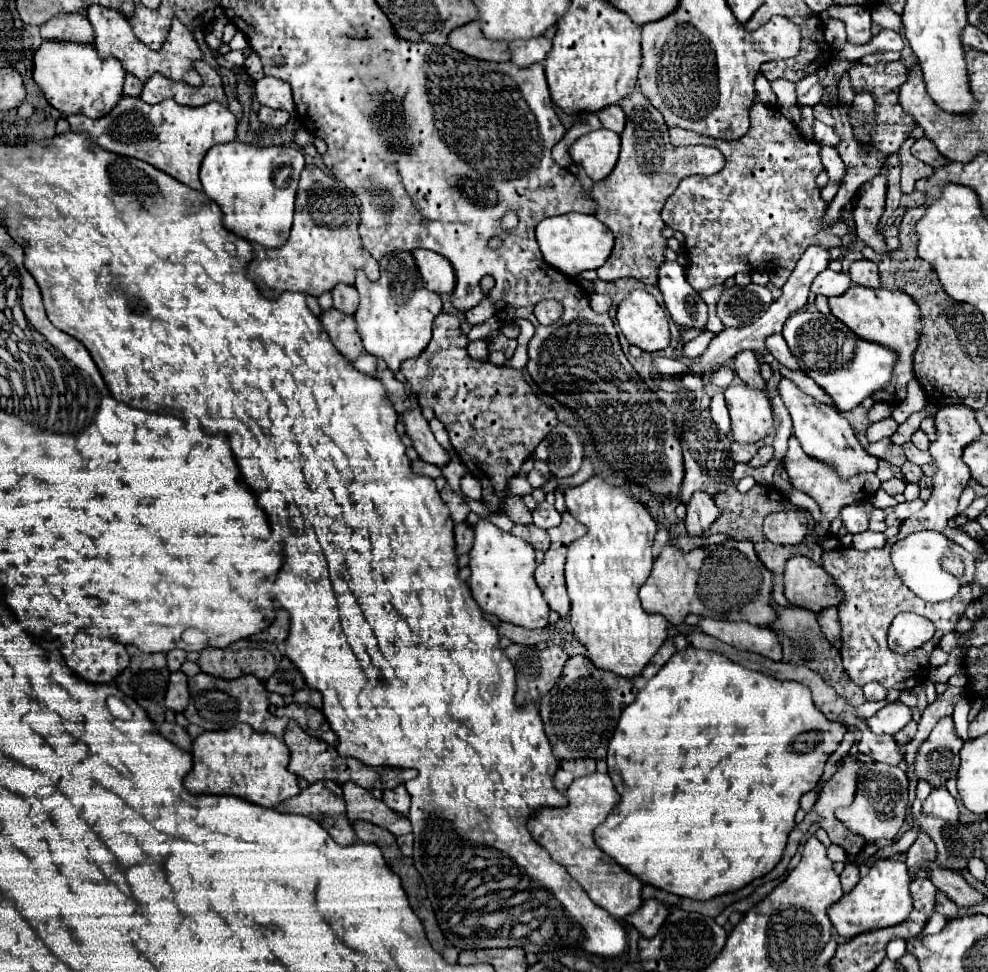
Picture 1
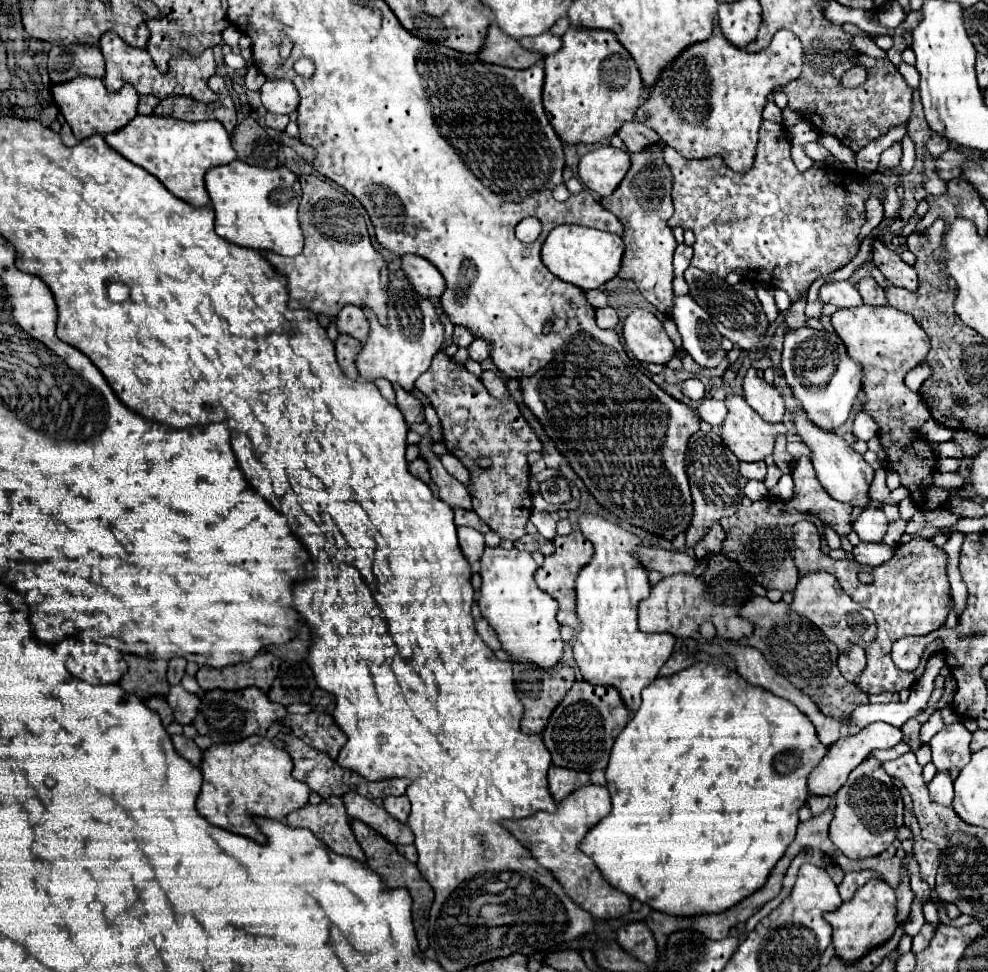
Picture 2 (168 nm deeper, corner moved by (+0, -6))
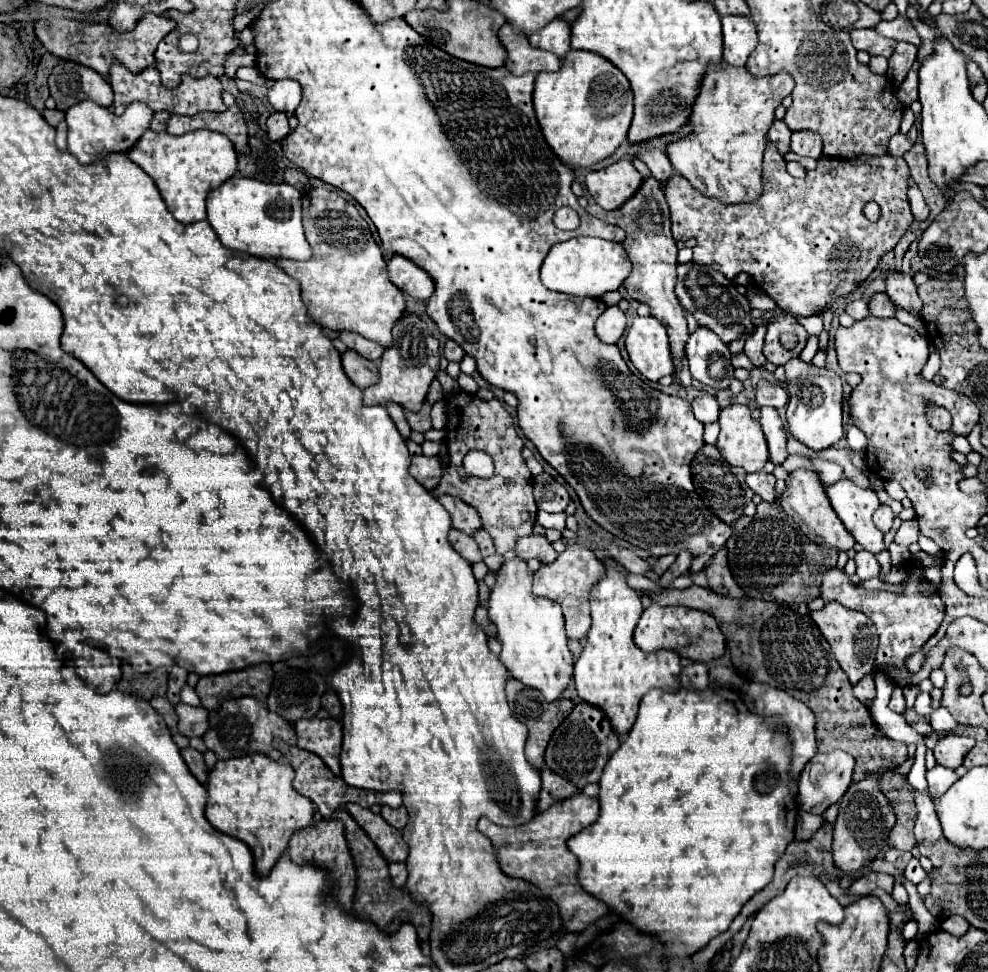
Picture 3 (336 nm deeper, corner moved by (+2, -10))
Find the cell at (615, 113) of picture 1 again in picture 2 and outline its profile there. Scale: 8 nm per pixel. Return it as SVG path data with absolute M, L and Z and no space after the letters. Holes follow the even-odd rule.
M638 120L624 122L622 128L616 134L622 138L628 152L638 152L640 148L648 148L648 144L658 144L660 142L656 132L652 132L652 128L644 126Z

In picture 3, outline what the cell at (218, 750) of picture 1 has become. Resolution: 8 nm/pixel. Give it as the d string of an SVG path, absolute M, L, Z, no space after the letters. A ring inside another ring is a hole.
M264 754L252 758L230 758L216 762L208 778L208 822L250 846L254 856L254 870L258 876L268 876L272 866L288 850L288 842L296 830L312 824L314 806L292 788L294 770L286 762L276 762Z

